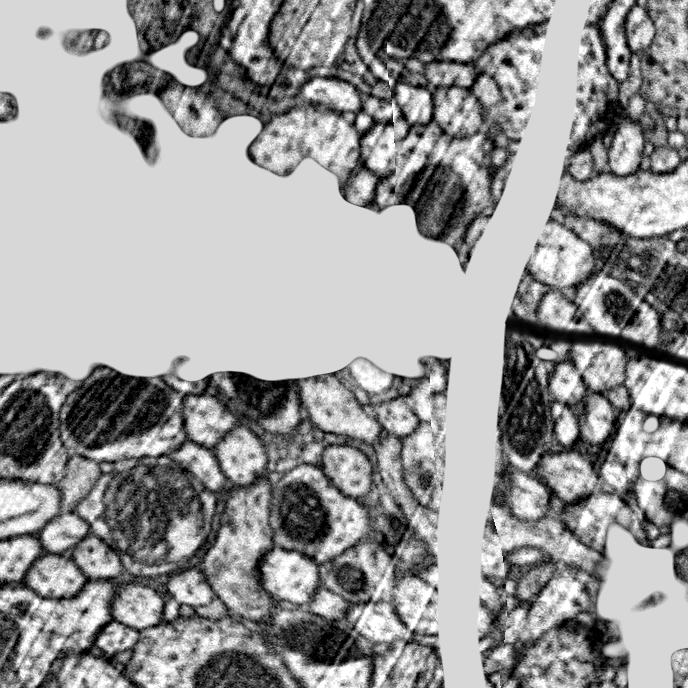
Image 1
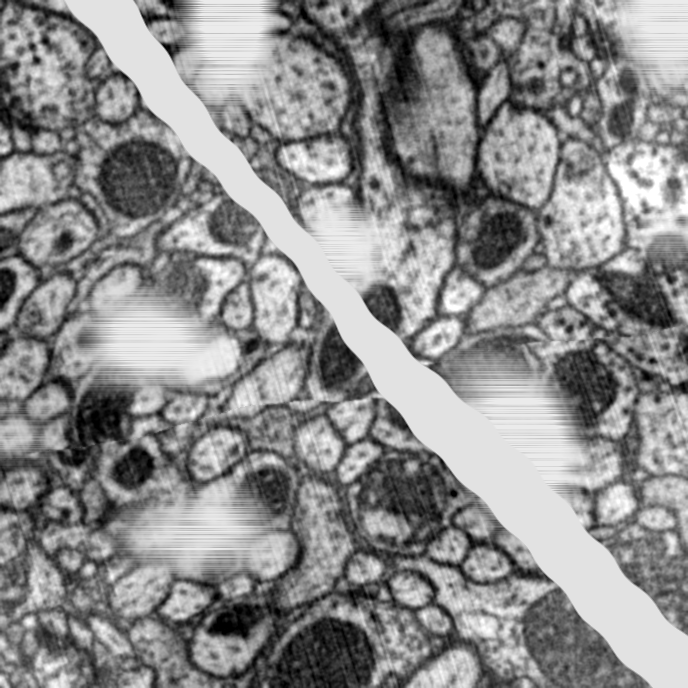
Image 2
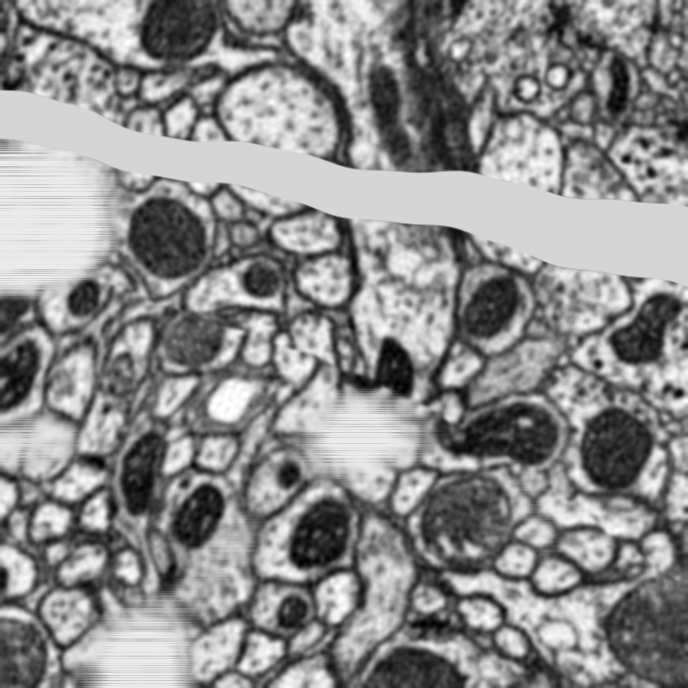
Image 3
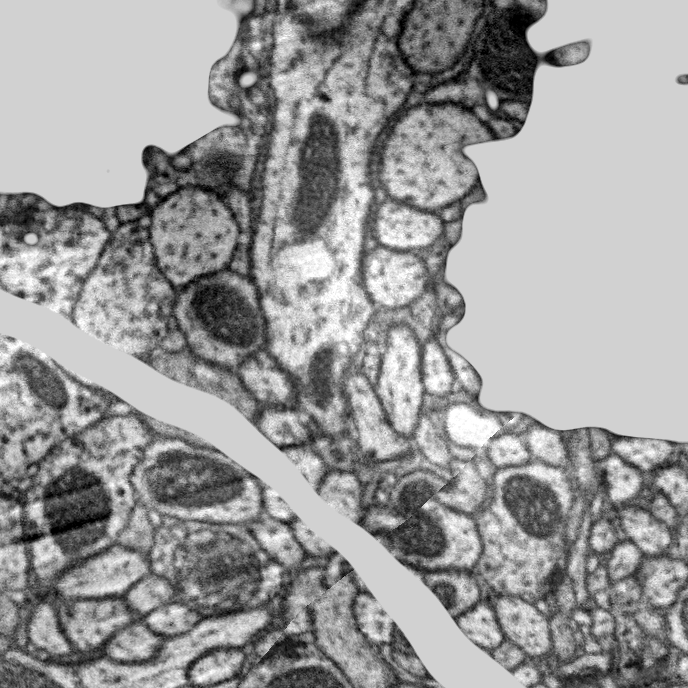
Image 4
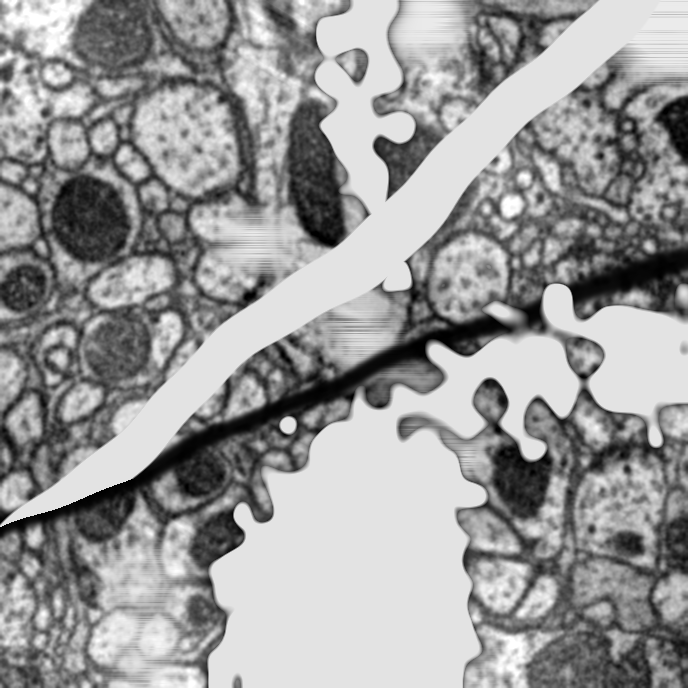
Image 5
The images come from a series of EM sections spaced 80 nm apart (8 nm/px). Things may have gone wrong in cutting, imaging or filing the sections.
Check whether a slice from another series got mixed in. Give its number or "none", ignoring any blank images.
none

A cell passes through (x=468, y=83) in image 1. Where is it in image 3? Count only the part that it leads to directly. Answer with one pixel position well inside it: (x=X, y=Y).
(x=155, y=87)

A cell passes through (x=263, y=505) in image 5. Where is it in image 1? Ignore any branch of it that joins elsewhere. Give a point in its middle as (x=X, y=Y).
(x=241, y=457)

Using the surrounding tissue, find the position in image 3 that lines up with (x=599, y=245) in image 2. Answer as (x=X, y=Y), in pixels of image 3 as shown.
(x=597, y=301)

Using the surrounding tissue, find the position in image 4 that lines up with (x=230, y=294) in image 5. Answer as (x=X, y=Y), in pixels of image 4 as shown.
(x=399, y=297)

